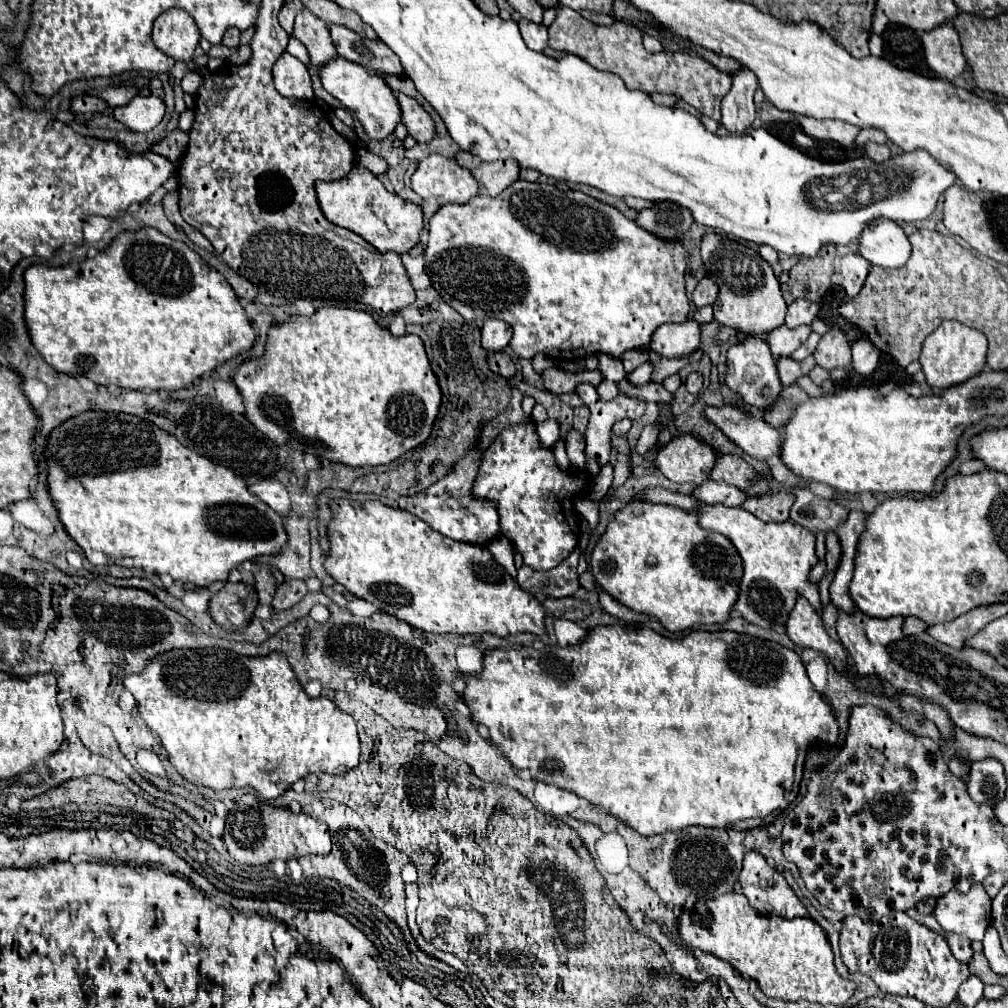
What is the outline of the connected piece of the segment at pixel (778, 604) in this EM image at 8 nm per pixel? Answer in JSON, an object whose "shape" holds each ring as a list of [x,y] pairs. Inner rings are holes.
{"shape":[[[722,504],[704,506],[700,512],[700,522],[706,530],[734,540],[742,560],[744,560],[744,578],[740,584],[740,598],[734,606],[750,624],[760,628],[772,628],[774,624],[784,626],[788,616],[800,596],[804,596],[816,612],[822,610],[818,584],[810,582],[810,570],[818,562],[814,552],[814,534],[794,522],[762,522],[744,508],[728,508]]]}

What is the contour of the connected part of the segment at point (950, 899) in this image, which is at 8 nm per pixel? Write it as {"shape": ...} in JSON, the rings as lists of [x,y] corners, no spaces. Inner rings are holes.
{"shape":[[[980,884],[970,886],[966,894],[950,890],[936,900],[934,916],[946,932],[964,934],[970,940],[982,940],[992,916],[992,898]]]}

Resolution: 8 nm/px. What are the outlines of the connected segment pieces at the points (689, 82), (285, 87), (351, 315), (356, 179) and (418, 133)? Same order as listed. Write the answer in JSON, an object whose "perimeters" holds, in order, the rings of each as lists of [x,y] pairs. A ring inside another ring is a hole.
{"perimeters":[[[[558,8],[556,20],[548,26],[548,46],[562,52],[572,52],[592,64],[596,70],[606,70],[618,74],[628,88],[642,92],[662,92],[678,94],[684,102],[698,108],[704,116],[720,120],[720,102],[732,88],[732,76],[720,72],[710,62],[690,56],[686,52],[658,52],[648,54],[642,46],[640,32],[624,22],[612,22],[610,26],[600,26],[584,20],[572,8]]],[[[284,52],[274,64],[274,84],[280,92],[284,92],[284,96],[296,96],[304,100],[314,98],[306,66],[288,52]]],[[[324,306],[310,318],[292,316],[286,324],[274,326],[268,332],[266,348],[266,358],[252,360],[234,374],[234,384],[244,398],[246,418],[278,446],[288,444],[320,460],[346,466],[380,466],[430,438],[442,404],[442,390],[416,334],[396,338],[368,312]]],[[[356,164],[344,180],[338,182],[318,180],[316,192],[318,192],[320,208],[330,222],[360,234],[366,242],[370,242],[380,252],[394,250],[398,254],[404,254],[410,252],[420,242],[420,234],[424,228],[422,206],[402,200],[394,192],[388,192],[382,186],[382,182],[362,164]]],[[[398,94],[398,104],[402,110],[400,122],[406,126],[408,134],[418,142],[430,142],[434,138],[434,122],[428,112],[406,94]]]]}

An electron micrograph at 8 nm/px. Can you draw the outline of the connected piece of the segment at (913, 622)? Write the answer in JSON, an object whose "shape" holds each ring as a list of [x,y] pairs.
{"shape":[[[906,618],[904,620],[904,626],[902,626],[903,633],[906,637],[911,637],[920,632],[926,632],[928,624],[924,624],[922,620],[918,618]]]}

